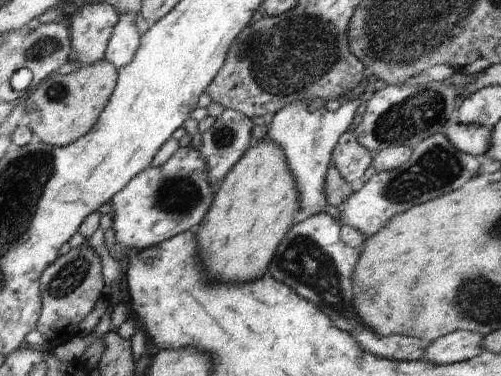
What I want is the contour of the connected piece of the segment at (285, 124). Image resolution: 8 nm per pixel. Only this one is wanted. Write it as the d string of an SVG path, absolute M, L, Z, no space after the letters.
M360 96L343 102L336 112L331 112L324 106L316 111L309 111L310 101L295 101L295 105L287 105L287 108L277 113L269 126L267 137L285 151L287 165L290 166L291 173L295 175L299 197L302 198L302 209L297 211L293 226L313 215L326 213L330 205L327 201L327 173L341 137L349 131L351 123L353 124L358 119L359 98Z

